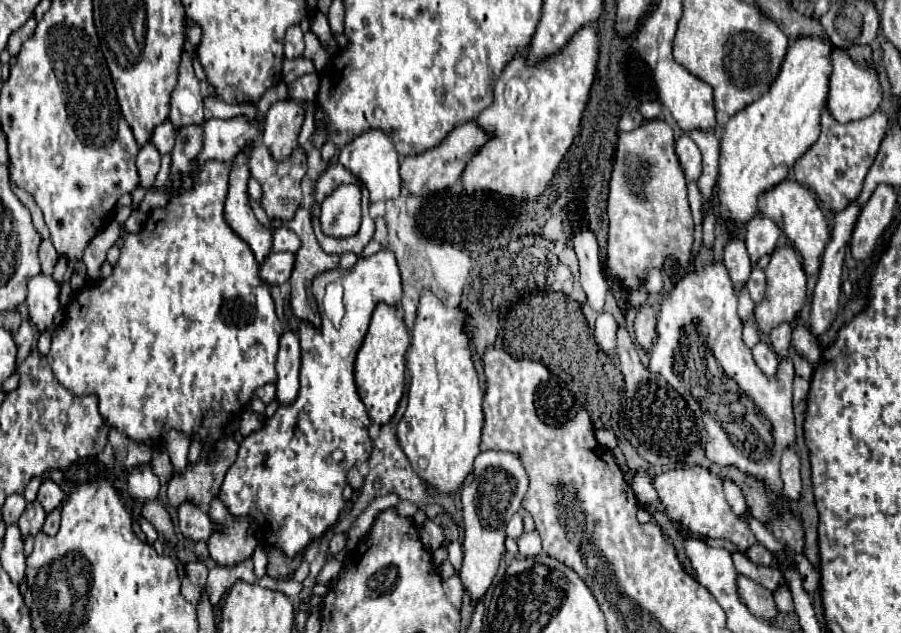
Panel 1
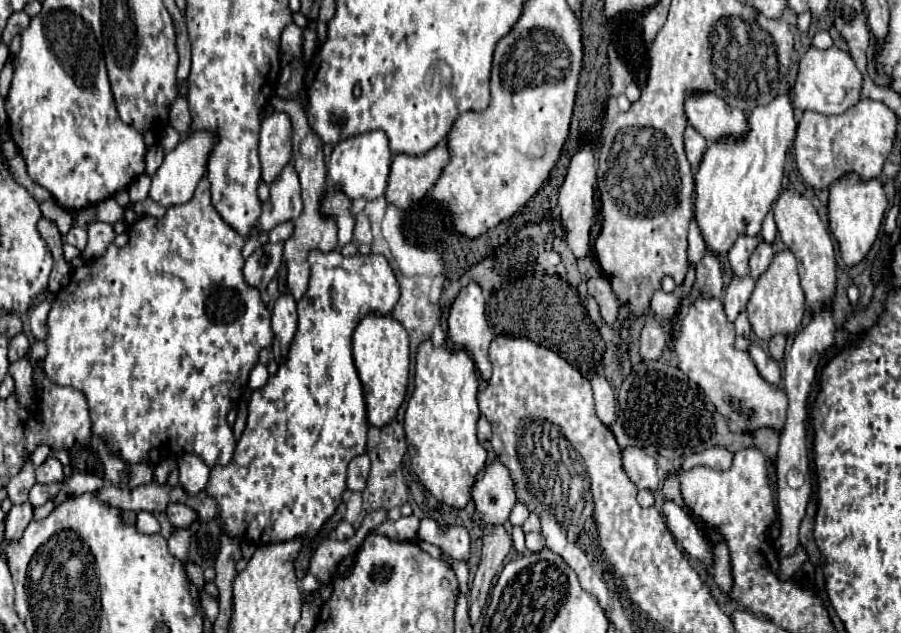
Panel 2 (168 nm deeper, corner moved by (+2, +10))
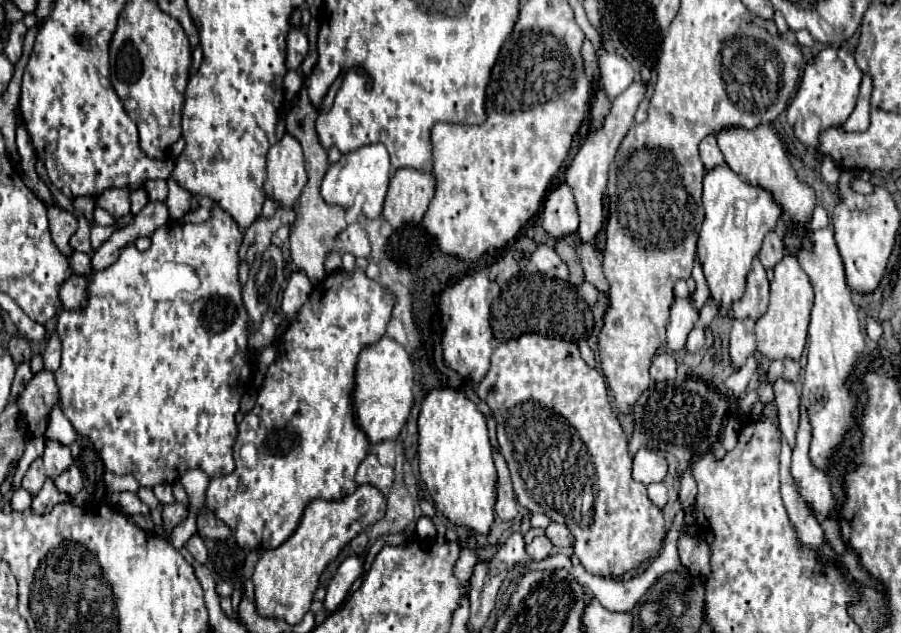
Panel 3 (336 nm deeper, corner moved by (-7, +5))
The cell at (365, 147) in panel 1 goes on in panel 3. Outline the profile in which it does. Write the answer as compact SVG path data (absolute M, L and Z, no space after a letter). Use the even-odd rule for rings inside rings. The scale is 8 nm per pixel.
M383 143L365 145L347 155L341 155L341 159L327 169L321 185L321 195L327 203L335 203L345 209L353 205L353 199L363 195L365 199L363 213L367 217L379 217L383 211L383 201L387 195L389 181L391 181L391 157L387 153L387 147Z

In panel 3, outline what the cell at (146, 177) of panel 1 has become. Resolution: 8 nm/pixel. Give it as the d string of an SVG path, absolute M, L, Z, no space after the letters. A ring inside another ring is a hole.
M169 177L167 185L169 185L169 197L167 197L169 213L171 213L173 221L179 221L191 207L197 207L197 201L193 199L193 195L189 195L189 191L179 187L175 179Z

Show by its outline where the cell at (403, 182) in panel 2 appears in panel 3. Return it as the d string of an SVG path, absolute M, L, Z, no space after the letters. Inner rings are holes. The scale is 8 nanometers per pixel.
M397 169L383 205L383 217L393 225L419 223L435 195L435 175L417 169Z

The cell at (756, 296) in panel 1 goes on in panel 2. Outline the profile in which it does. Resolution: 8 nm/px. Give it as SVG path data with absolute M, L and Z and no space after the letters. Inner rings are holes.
M760 240L760 244L756 246L752 258L750 258L750 276L756 280L772 262L772 256L774 256L774 250L772 250L772 244Z

